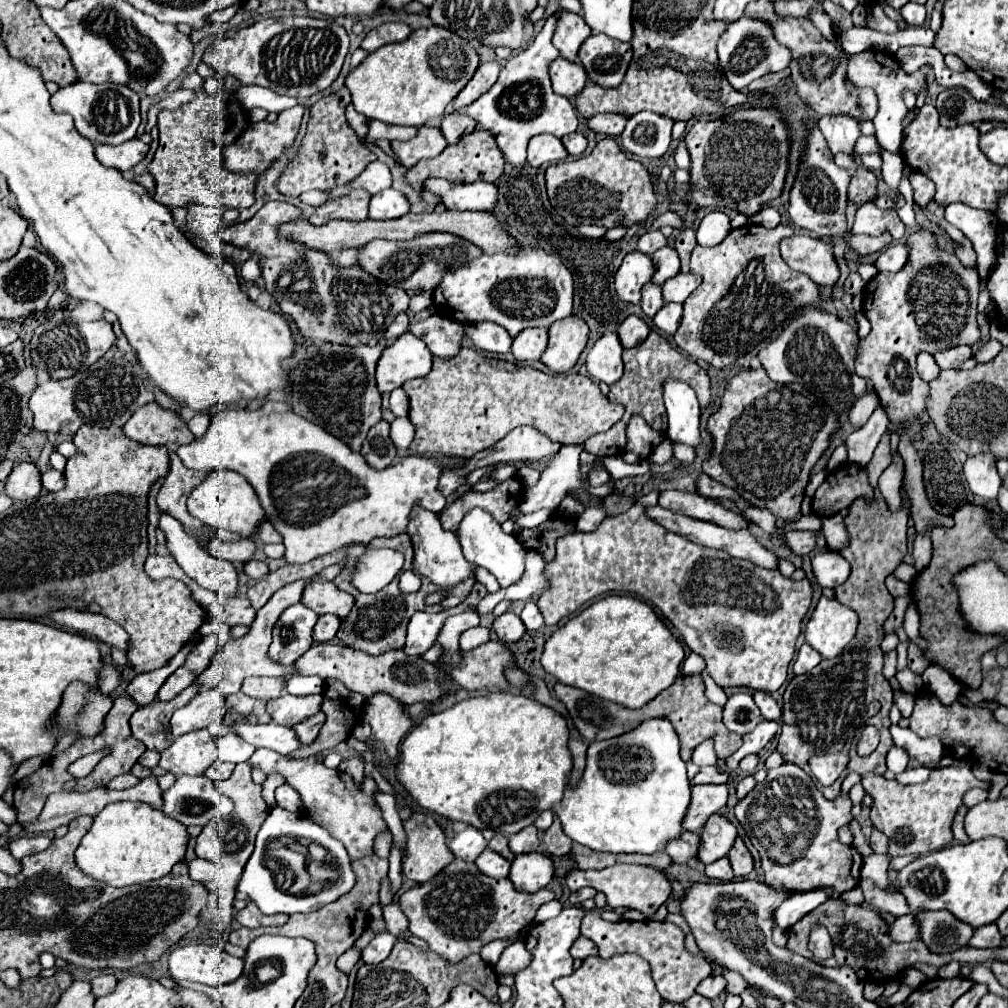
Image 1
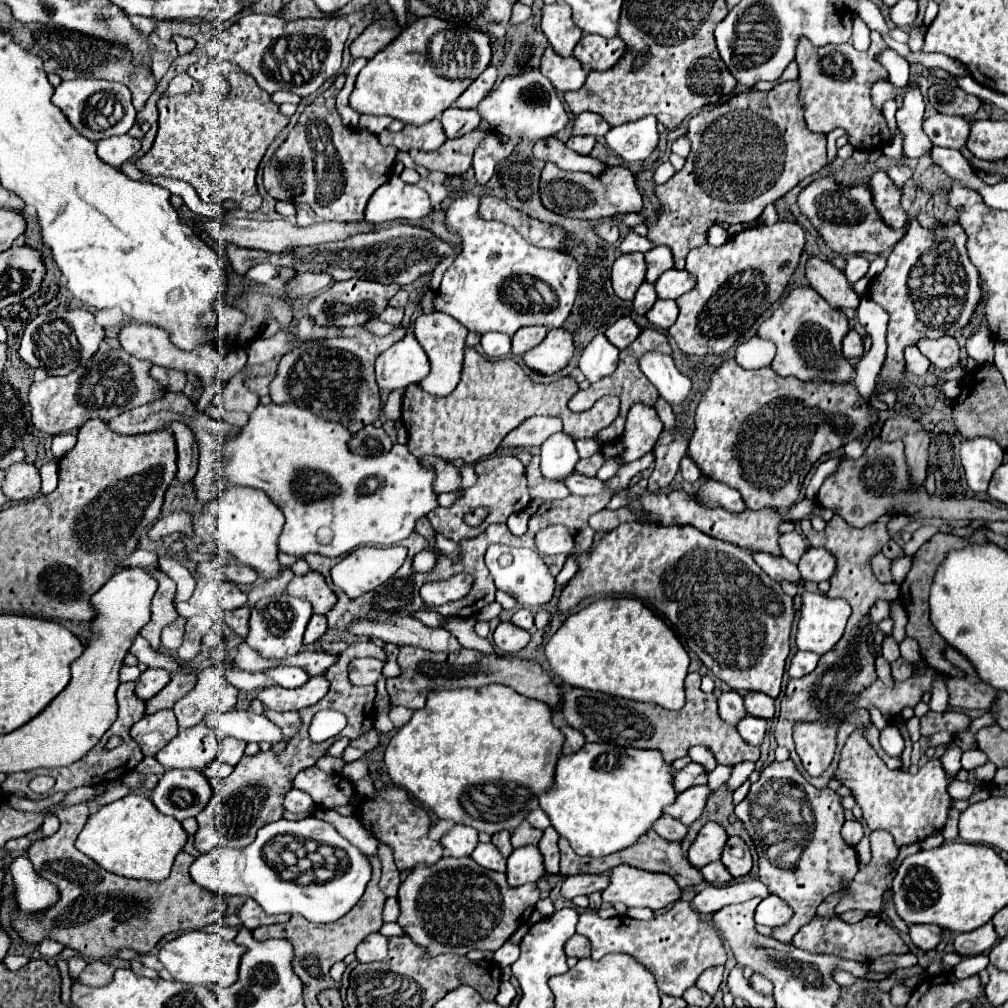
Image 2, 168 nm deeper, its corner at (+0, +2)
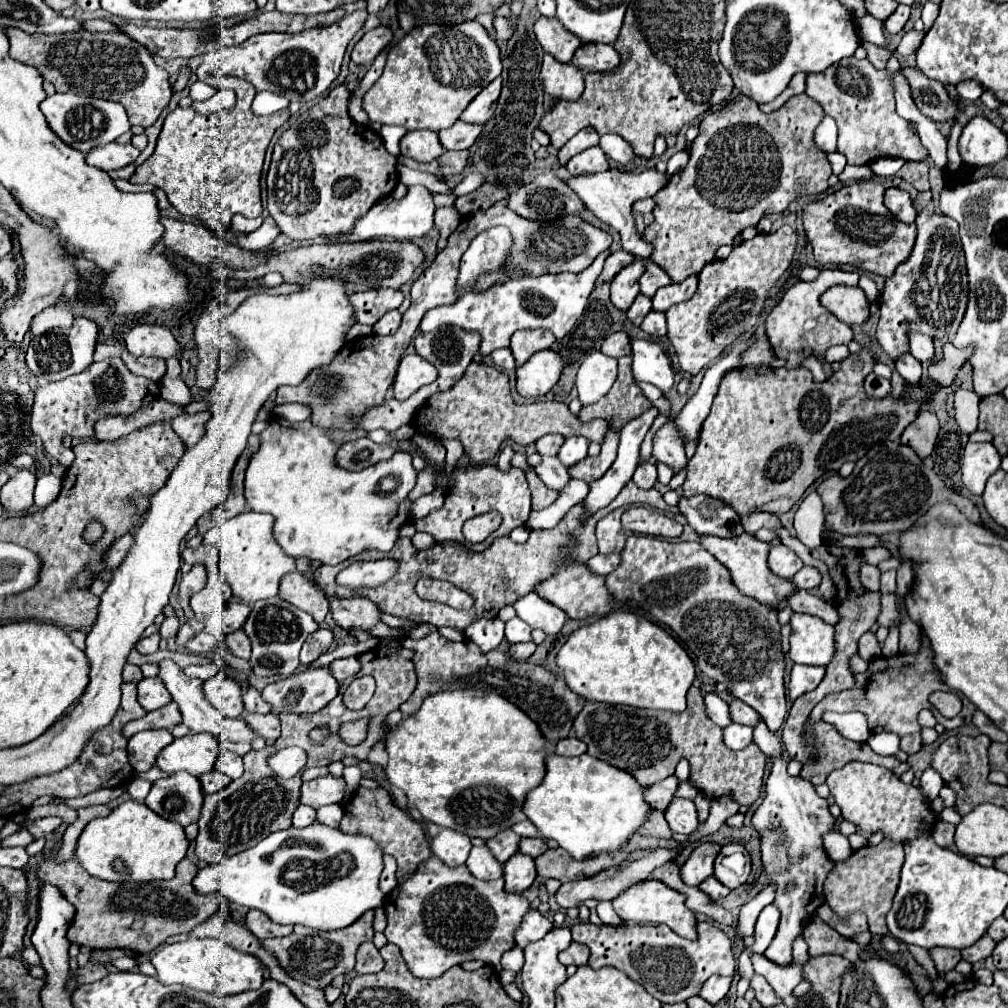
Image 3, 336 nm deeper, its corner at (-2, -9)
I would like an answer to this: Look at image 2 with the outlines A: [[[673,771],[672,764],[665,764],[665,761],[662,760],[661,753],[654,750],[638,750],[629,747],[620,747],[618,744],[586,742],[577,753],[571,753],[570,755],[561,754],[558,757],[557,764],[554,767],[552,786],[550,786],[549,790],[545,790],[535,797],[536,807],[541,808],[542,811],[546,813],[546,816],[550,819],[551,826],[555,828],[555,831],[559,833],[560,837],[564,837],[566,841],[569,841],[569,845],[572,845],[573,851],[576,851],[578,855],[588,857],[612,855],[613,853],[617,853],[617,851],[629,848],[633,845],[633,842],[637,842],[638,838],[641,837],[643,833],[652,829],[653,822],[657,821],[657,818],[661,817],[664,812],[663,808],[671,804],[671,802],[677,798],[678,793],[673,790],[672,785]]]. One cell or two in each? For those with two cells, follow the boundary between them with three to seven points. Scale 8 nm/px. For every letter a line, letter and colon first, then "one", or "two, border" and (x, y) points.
A: one

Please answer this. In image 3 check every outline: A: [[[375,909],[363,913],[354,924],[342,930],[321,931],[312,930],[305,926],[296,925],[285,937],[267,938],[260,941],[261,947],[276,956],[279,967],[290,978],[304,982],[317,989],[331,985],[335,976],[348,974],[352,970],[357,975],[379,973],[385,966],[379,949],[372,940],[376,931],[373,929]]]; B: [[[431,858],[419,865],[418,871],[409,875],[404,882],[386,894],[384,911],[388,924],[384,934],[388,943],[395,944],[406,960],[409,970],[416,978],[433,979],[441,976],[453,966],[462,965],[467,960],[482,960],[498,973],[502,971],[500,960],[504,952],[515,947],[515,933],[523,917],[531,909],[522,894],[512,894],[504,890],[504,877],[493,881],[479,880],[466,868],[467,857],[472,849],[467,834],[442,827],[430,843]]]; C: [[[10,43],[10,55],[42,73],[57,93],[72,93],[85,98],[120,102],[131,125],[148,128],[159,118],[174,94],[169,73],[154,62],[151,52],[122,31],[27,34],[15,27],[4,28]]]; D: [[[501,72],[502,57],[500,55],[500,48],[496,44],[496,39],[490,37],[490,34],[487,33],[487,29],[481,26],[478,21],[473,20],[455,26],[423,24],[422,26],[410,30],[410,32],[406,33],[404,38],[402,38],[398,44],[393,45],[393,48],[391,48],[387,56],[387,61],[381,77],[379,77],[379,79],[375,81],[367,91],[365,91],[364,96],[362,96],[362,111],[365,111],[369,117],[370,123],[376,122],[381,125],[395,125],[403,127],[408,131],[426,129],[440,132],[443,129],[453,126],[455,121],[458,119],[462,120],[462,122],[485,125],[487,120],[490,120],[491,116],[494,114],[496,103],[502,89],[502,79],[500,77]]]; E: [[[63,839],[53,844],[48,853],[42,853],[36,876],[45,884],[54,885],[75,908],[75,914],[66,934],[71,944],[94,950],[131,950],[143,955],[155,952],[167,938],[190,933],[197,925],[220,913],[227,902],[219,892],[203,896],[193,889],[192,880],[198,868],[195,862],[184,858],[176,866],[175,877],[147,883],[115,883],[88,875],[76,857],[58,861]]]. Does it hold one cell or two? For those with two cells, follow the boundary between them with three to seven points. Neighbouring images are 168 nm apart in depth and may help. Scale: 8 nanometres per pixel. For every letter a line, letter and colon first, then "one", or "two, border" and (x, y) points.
A: two, border (371, 941), (365, 941), (356, 950), (354, 969)
B: two, border (432, 855), (436, 855), (451, 866), (465, 865)
C: one
D: two, border (499, 77), (495, 77), (460, 112), (459, 118)
E: one

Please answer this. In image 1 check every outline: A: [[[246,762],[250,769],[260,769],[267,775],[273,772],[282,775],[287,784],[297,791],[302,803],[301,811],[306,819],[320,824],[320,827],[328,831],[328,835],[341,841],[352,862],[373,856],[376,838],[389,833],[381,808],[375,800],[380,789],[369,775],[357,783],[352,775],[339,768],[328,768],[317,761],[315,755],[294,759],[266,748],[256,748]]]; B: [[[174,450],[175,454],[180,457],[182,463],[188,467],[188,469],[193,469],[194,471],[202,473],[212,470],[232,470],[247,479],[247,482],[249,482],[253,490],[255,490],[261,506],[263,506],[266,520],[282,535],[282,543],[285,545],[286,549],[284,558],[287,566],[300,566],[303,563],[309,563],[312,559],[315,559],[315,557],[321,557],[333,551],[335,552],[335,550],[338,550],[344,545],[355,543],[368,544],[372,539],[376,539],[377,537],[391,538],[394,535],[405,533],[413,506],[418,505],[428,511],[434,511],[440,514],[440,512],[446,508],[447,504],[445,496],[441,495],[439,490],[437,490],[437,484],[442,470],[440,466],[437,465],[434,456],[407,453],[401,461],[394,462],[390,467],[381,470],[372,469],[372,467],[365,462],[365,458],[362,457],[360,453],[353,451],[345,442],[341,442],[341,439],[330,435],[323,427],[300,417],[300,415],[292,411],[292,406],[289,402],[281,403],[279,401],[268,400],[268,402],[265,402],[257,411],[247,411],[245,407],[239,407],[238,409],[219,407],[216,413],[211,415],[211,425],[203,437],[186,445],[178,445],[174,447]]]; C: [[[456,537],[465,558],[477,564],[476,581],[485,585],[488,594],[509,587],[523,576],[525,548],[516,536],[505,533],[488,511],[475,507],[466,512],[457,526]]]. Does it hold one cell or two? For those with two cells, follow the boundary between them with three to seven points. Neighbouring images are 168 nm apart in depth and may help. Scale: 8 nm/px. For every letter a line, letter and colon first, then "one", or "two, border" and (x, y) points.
A: one
B: one
C: two, border (478, 566), (483, 566), (501, 587)

